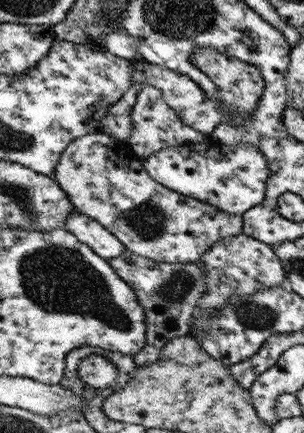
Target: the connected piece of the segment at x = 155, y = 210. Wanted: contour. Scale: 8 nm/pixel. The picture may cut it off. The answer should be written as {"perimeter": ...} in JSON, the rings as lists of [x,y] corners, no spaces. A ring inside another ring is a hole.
{"perimeter":[[[101,130],[86,134],[66,146],[65,153],[57,162],[53,177],[69,195],[74,209],[92,218],[110,231],[130,252],[161,263],[193,263],[218,241],[243,233],[243,215],[230,215],[208,202],[180,194],[156,182],[126,143],[103,134]]]}

